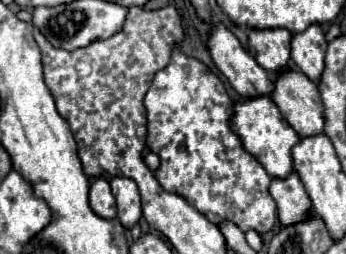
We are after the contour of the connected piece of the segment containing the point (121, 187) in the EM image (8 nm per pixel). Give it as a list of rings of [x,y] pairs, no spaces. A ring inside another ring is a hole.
[[[112,178],[110,186],[118,202],[118,220],[122,222],[124,228],[132,228],[134,224],[138,224],[142,216],[136,182],[130,178]]]

